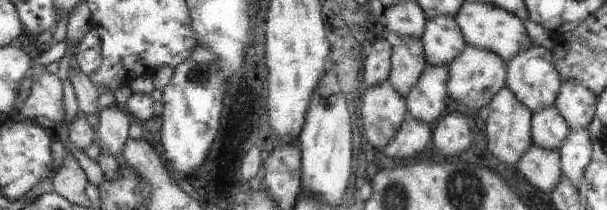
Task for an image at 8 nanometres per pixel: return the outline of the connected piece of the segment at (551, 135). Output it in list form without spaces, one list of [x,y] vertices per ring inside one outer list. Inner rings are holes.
[[[555,106],[531,114],[531,143],[536,147],[559,152],[569,130]]]

